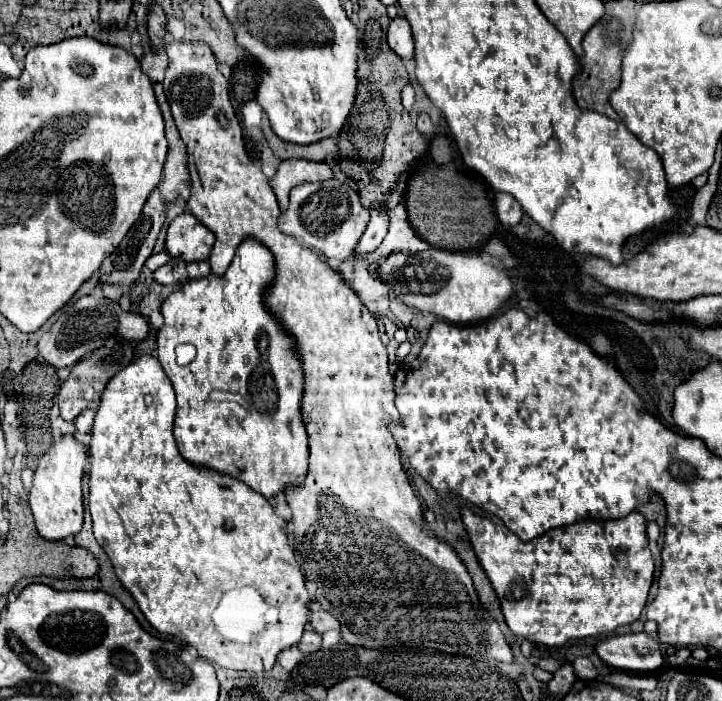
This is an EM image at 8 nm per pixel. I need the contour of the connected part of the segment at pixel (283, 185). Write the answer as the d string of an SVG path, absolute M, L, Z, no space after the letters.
M287 159L281 161L277 175L271 179L271 187L277 193L281 211L287 209L289 191L305 181L327 181L333 179L333 171L327 163L313 163L307 159Z

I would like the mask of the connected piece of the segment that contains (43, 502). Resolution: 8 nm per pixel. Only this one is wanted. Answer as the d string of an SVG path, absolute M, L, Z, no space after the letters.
M73 435L59 437L51 449L39 459L33 477L33 489L29 491L29 505L35 517L37 531L51 541L77 535L83 525L83 467L87 463L87 449Z

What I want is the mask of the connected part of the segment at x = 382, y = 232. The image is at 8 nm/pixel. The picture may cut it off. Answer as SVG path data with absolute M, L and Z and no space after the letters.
M375 205L371 207L371 221L355 249L355 253L371 253L379 247L379 243L383 241L383 237L387 235L389 229L389 213L383 205Z

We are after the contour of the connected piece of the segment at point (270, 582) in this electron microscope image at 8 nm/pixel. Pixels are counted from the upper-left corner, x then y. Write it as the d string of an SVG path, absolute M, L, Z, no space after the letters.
M151 355L139 357L137 361L127 365L107 383L103 397L101 397L101 405L95 415L93 439L89 445L91 447L89 453L93 455L91 475L89 475L89 511L93 519L95 539L109 555L119 581L131 591L139 609L159 633L185 641L187 645L195 647L203 659L219 667L237 669L237 671L253 671L253 673L269 671L275 665L275 659L281 651L301 641L305 633L305 625L309 623L309 613L311 613L309 603L313 601L313 597L309 595L301 565L295 557L295 549L287 541L287 531L285 531L287 521L281 519L273 511L271 503L263 495L251 491L245 483L239 483L237 479L227 479L225 475L215 475L215 471L191 467L191 463L187 463L177 449L177 441L173 435L173 417L175 417L175 393L173 393L171 381L167 379L163 367L157 363L155 357Z

